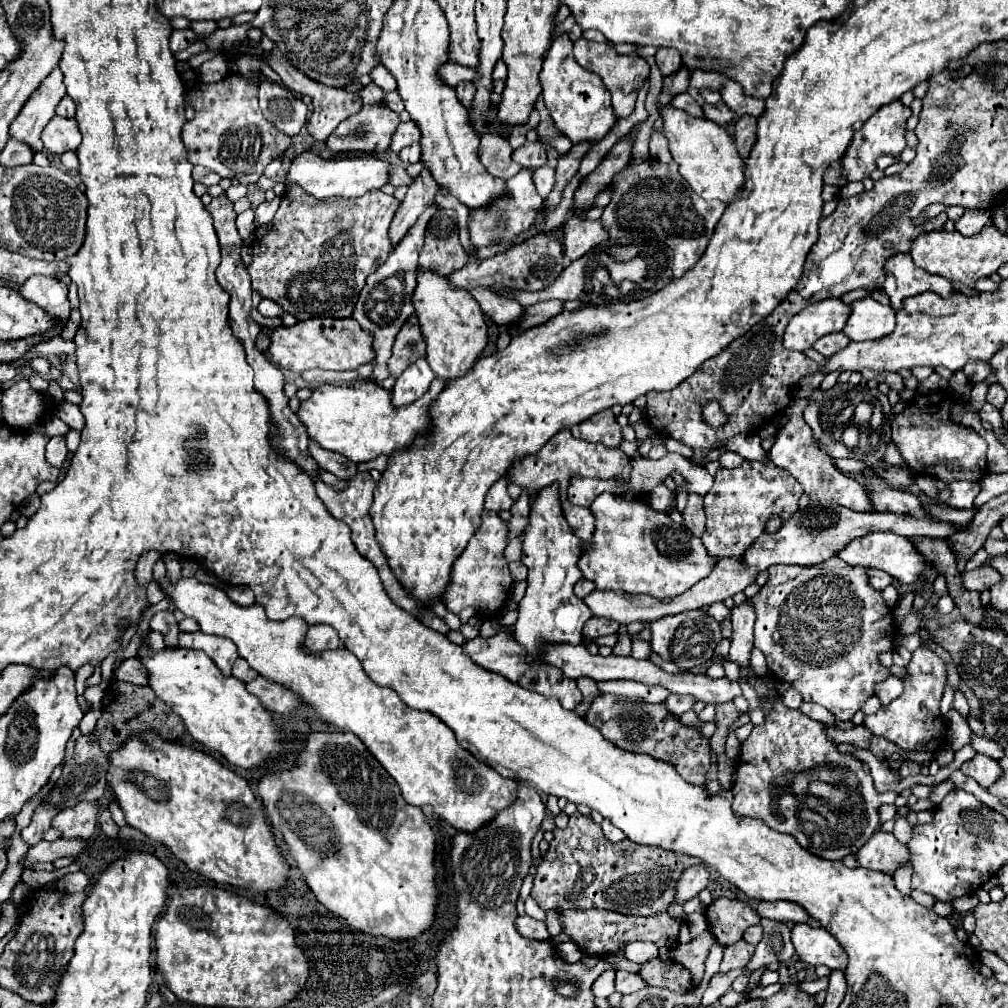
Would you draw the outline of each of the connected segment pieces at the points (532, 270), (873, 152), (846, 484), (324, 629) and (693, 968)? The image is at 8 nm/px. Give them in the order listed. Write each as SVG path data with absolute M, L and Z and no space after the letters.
M540 233L490 259L466 263L464 269L458 269L456 273L452 273L448 277L448 281L452 287L466 289L466 291L470 291L474 287L492 287L492 285L504 285L504 287L522 289L522 291L538 291L538 289L548 287L562 269L564 269L564 261L562 261L560 241L554 235Z
M900 101L882 105L860 129L860 133L854 135L850 149L844 153L842 157L842 169L844 169L844 177L846 181L862 181L864 177L868 177L874 169L876 169L876 159L880 155L890 155L896 157L902 153L902 149L906 147L904 141L904 133L906 133L906 121L912 115L910 107L902 105Z
M794 399L790 407L786 409L790 421L776 433L776 441L770 449L770 459L776 467L786 469L790 475L796 477L796 481L802 485L804 493L812 501L836 501L850 509L874 509L874 505L866 499L862 485L848 473L842 473L836 465L832 465L830 457L824 457L820 449L816 449L816 443L812 439L810 425L804 425L804 419L800 413L804 411L804 405L808 405L808 399Z
M310 625L306 639L304 639L304 645L312 653L320 653L326 649L338 649L340 639L338 639L338 633L328 625Z
M704 931L698 939L692 939L688 945L676 945L674 949L670 949L670 957L678 963L682 963L686 969L690 969L692 977L694 977L694 987L698 987L698 983L702 981L704 975L704 959L708 957L710 947L716 943L714 935L710 931Z

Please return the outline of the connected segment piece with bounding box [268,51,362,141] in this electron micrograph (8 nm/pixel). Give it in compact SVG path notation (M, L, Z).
M272 51L268 57L272 57L272 63L270 63L270 65L272 65L272 69L280 75L280 79L282 79L282 83L284 83L286 87L290 87L290 89L294 89L294 91L298 91L298 93L302 93L302 95L312 97L314 113L312 113L312 119L308 121L308 133L310 133L316 141L326 141L328 135L336 129L336 125L338 125L340 121L344 121L344 119L350 117L352 113L358 113L358 111L360 111L362 101L360 101L360 97L356 97L354 93L346 93L346 91L342 91L342 89L326 87L326 85L322 85L322 83L318 83L318 81L308 79L304 73L300 73L298 69L294 69L294 67L292 67L282 55L278 55L276 51Z

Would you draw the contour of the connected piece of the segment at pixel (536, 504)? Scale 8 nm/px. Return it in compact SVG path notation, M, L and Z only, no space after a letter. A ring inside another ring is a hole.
M558 487L542 489L530 505L530 525L524 531L522 563L528 567L528 589L518 605L518 621L514 623L514 639L526 649L528 661L542 661L540 645L580 645L582 627L592 617L588 605L574 595L574 585L582 579L578 569L582 543L572 535L560 507Z

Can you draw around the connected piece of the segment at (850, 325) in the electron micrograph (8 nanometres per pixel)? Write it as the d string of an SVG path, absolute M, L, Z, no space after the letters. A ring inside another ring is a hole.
M870 295L850 303L850 309L850 317L842 329L850 341L880 339L894 331L894 309L874 301Z

